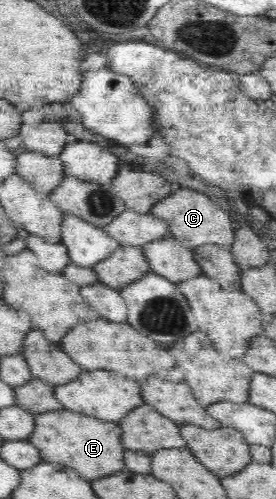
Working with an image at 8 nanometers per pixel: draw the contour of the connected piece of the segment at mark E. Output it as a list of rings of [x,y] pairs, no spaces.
[[[49,411],[49,413],[35,417],[35,431],[30,433],[28,440],[39,449],[43,461],[51,461],[51,463],[59,461],[75,469],[83,479],[93,481],[93,479],[99,479],[99,477],[105,477],[123,469],[123,447],[119,443],[119,437],[121,437],[121,429],[115,423],[91,419],[87,415],[73,413],[73,411]]]

